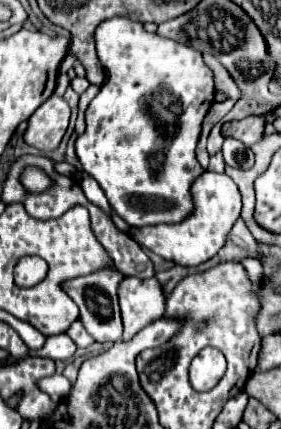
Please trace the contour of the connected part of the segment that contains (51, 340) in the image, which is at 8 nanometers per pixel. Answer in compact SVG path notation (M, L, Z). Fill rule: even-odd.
M55 335L55 337L47 337L47 343L41 351L37 353L29 353L29 355L39 355L39 357L51 357L55 361L59 359L69 359L75 353L77 345L69 339L69 335Z

